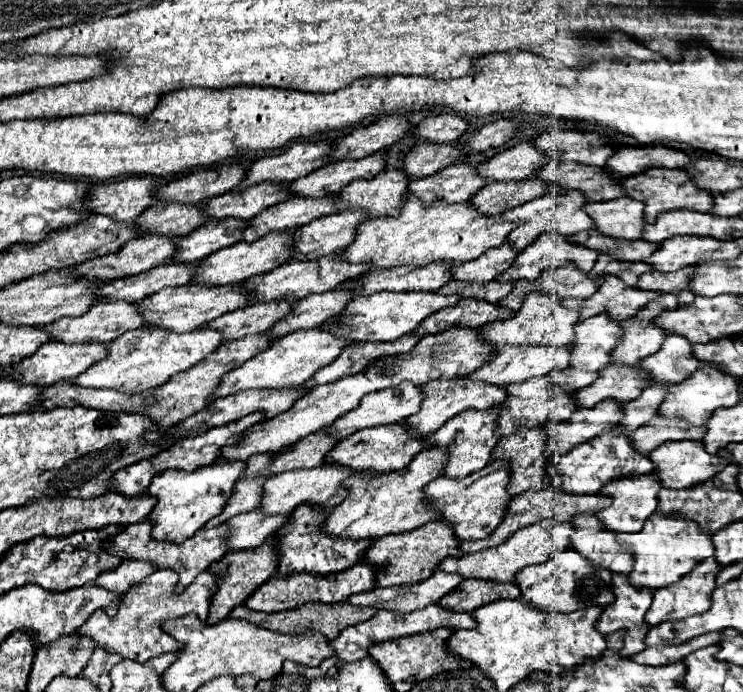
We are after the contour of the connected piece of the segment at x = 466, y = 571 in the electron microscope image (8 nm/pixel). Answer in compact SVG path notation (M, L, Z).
M545 519L545 521L539 521L539 523L527 525L519 531L515 531L505 543L501 543L497 547L489 547L489 549L469 553L469 555L463 555L463 557L447 557L447 559L443 559L439 569L447 571L447 573L463 573L465 579L475 577L475 579L491 579L491 581L503 581L503 583L513 581L515 575L523 567L535 565L535 563L545 563L557 551L555 545L553 545L553 539L551 539L551 531L553 531L555 523L557 521L553 521L553 519Z

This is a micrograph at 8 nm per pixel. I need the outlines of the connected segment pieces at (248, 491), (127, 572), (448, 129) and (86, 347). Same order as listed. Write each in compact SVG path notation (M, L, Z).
M247 477L247 479L241 479L239 485L235 487L235 497L231 497L231 501L225 505L223 513L215 519L211 519L205 527L215 527L219 523L225 523L227 519L239 515L239 513L247 513L247 511L253 511L259 507L261 499L263 499L263 483L267 481L269 477Z
M125 561L123 565L119 565L119 569L101 573L91 585L99 585L103 589L111 589L117 593L127 593L127 589L139 585L145 577L149 577L151 573L155 573L157 567L151 561Z
M441 113L435 117L427 117L419 123L417 135L423 141L433 141L433 143L451 143L459 139L463 133L467 133L471 127L469 121L455 113Z
M49 341L41 345L31 357L23 359L15 371L11 373L19 383L23 385L53 385L57 381L75 379L83 371L87 371L91 365L107 357L107 345L103 343L63 343L63 341Z

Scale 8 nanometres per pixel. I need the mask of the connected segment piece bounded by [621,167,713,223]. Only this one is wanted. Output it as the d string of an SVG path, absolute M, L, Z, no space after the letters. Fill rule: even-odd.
M655 167L655 169L647 169L635 177L623 177L621 183L625 185L629 197L645 203L645 221L647 223L655 221L655 217L659 213L671 211L671 209L693 209L693 211L701 211L701 213L707 213L713 209L713 193L697 187L693 183L691 175L683 169Z

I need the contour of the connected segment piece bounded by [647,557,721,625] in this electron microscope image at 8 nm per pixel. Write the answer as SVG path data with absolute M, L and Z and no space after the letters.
M715 557L699 561L693 571L689 571L685 577L681 577L675 585L667 585L663 589L653 591L653 603L647 611L647 623L649 625L659 625L663 621L679 621L691 615L705 613L711 607L711 595L713 589L717 587L717 573L721 571L721 565L717 563Z

